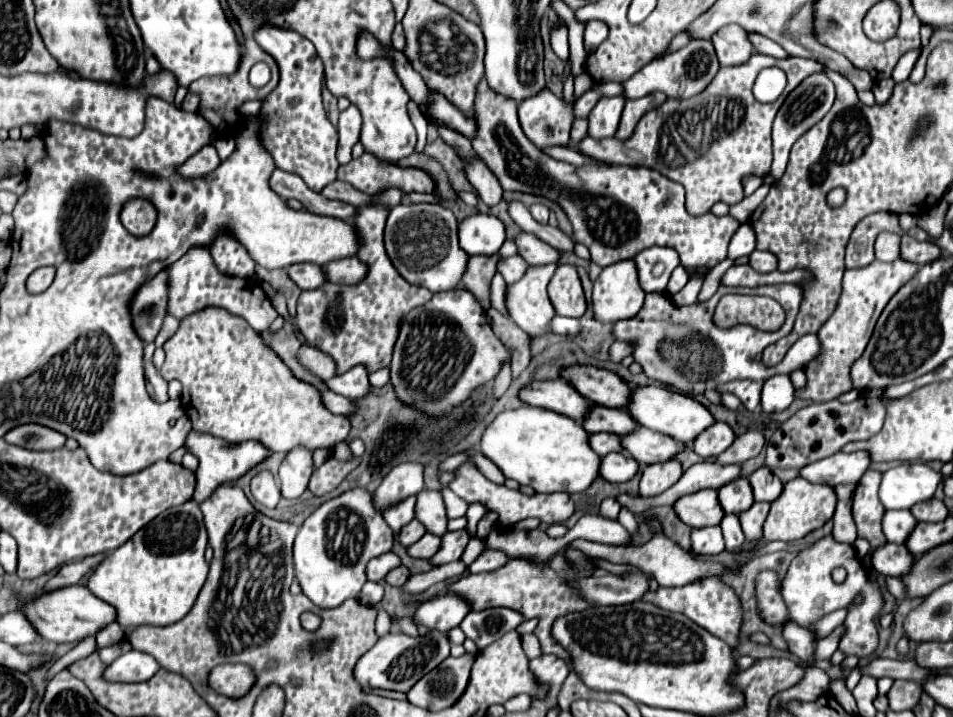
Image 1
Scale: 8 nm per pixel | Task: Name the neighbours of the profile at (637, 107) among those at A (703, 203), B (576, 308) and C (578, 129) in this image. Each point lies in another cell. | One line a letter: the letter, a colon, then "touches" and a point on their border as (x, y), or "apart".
A: touches (638, 123)
B: apart
C: apart

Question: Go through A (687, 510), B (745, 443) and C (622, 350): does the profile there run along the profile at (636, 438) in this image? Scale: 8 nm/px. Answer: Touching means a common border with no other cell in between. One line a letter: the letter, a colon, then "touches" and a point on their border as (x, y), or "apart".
A: apart
B: apart
C: apart

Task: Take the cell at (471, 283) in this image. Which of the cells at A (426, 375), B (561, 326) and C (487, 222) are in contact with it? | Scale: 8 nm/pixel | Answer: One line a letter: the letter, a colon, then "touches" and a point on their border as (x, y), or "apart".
A: touches (476, 299)
B: apart
C: touches (484, 254)

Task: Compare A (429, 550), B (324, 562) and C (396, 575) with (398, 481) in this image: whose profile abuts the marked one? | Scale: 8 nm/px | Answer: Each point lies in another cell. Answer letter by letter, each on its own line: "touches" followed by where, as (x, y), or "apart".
A: apart
B: touches (374, 505)
C: apart

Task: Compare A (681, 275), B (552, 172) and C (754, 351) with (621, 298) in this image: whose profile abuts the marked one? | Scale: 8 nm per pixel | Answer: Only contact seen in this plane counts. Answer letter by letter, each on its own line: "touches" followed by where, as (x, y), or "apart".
A: apart
B: touches (618, 261)
C: touches (635, 314)

